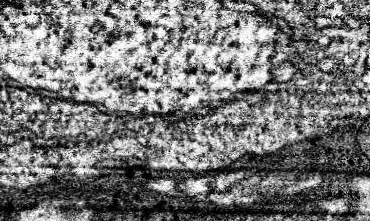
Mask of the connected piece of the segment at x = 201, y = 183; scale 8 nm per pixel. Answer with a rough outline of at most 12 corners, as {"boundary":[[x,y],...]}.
{"boundary":[[217,173],[195,175],[177,185],[183,195],[209,193]]}

